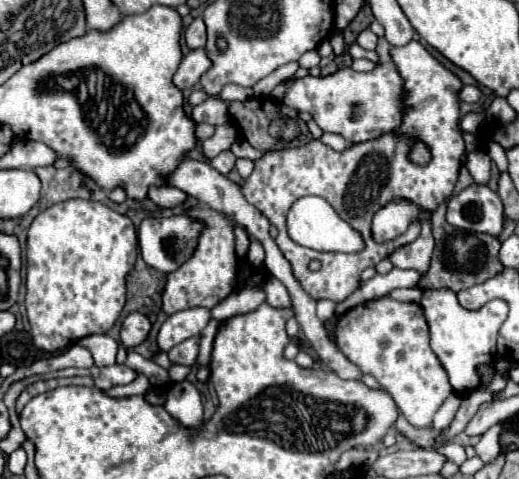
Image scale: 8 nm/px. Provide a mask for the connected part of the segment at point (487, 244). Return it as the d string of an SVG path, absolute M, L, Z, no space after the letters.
M445 206L433 210L431 230L435 238L435 250L427 276L421 276L421 280L417 282L419 290L447 288L459 292L499 274L499 268L495 268L495 238L491 238L489 234L475 234L475 232L463 232L459 228L453 228L451 224L445 222Z

